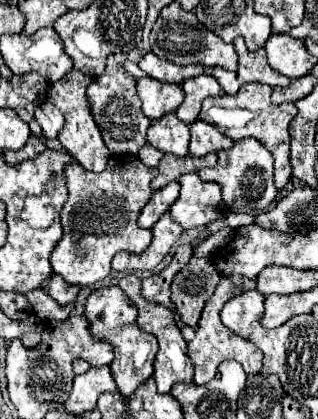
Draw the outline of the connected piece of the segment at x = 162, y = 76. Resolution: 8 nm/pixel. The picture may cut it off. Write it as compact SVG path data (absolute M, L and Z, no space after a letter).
M144 54L144 58L138 62L140 70L144 70L150 78L156 78L160 82L176 82L182 84L188 78L200 76L204 72L202 64L190 64L190 66L178 66L172 62L166 62L158 58L156 54Z

